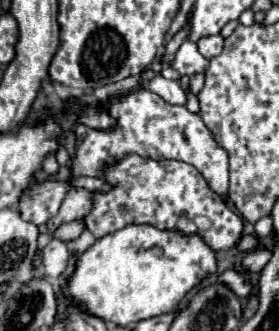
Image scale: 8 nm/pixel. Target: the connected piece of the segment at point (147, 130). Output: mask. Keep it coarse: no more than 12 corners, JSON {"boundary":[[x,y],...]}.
{"boundary":[[138,89],[74,125],[72,175],[104,177],[126,155],[178,159],[218,195],[228,153],[198,113]]}

